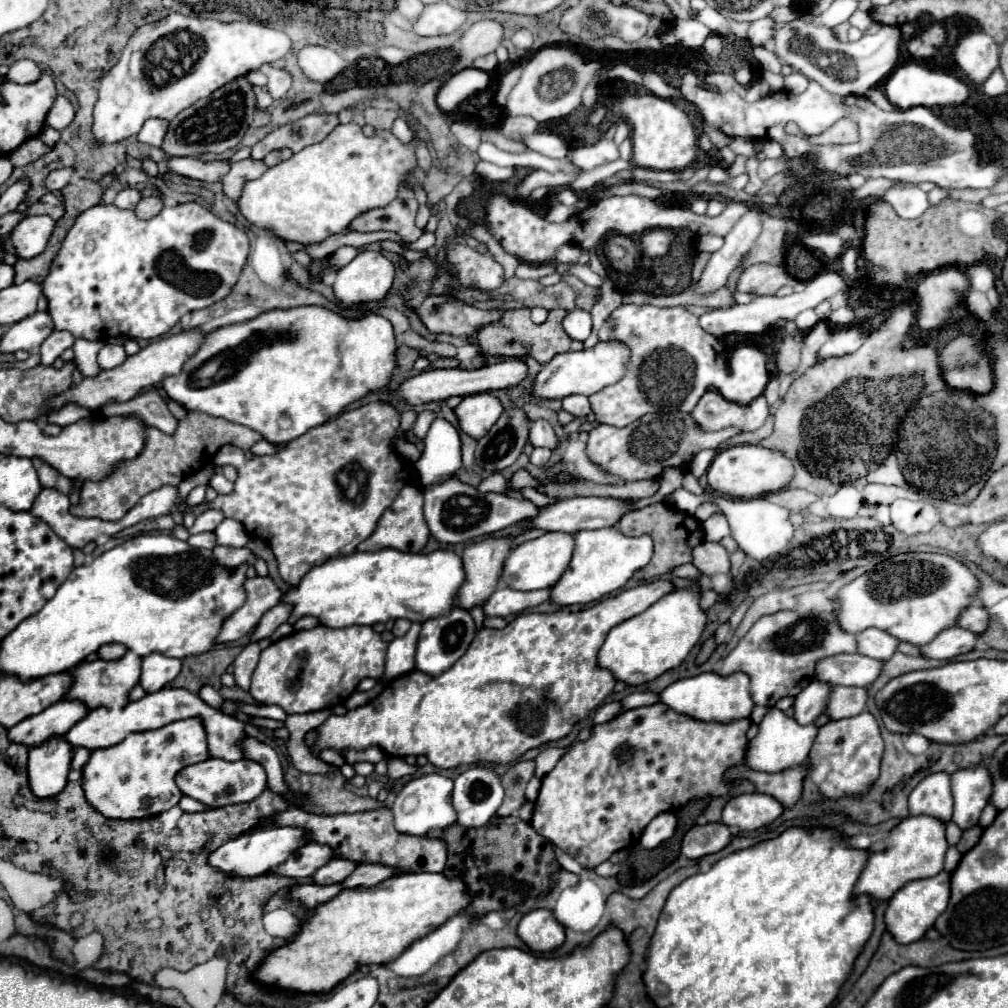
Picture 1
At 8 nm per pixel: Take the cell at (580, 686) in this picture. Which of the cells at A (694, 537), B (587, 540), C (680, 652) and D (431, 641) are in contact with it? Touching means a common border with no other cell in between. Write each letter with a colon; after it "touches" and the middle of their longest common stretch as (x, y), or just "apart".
A: touches (653, 579)
B: touches (604, 597)
C: touches (617, 624)
D: touches (451, 665)

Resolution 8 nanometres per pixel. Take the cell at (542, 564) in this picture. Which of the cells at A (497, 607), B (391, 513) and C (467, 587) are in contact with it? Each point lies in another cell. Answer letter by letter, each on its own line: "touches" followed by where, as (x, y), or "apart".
A: touches (522, 590)
B: apart
C: touches (502, 566)

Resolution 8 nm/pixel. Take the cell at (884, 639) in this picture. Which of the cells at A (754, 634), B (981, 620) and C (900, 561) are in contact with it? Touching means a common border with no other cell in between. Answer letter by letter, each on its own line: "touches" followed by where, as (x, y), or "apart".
A: touches (856, 642)
B: apart
C: touches (881, 630)

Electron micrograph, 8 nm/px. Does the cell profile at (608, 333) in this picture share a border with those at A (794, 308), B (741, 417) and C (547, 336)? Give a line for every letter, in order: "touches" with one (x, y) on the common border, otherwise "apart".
A: touches (705, 329)
B: touches (724, 398)
C: apart

